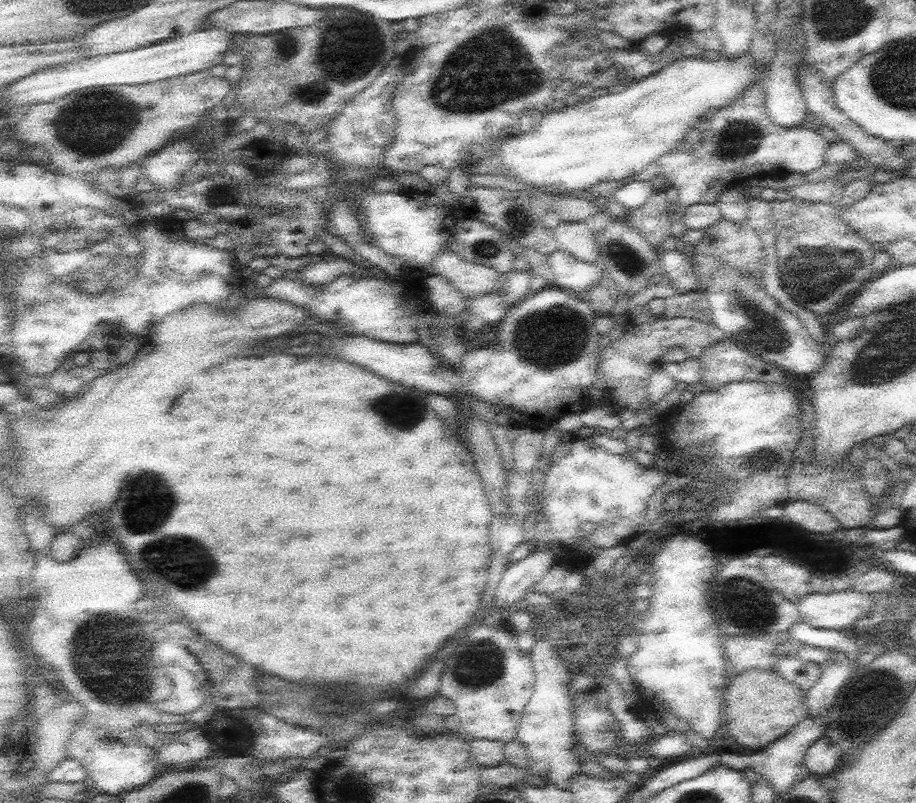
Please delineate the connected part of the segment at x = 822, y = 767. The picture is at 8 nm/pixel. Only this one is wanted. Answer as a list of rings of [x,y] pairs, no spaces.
[[[827,735],[814,742],[805,756],[808,771],[815,775],[827,775],[828,772],[834,772],[843,760],[838,745],[834,744]]]

